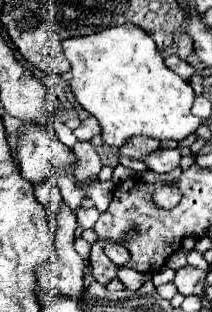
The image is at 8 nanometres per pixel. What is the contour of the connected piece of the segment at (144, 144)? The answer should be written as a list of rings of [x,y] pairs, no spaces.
[[[134,136],[130,138],[128,142],[124,142],[120,146],[120,152],[122,156],[128,156],[128,158],[136,158],[136,160],[142,160],[142,156],[146,156],[146,152],[154,152],[154,148],[158,148],[160,142],[154,140],[154,138],[148,138],[148,136]]]

